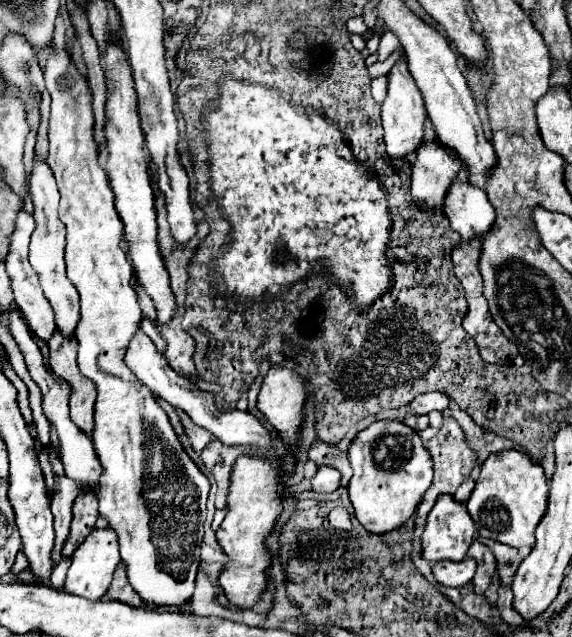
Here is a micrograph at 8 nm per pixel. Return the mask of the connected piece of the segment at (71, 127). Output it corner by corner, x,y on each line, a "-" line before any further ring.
55,44
47,48
45,88
51,94
47,164
51,166
61,192
59,218
67,228
67,278
73,282
81,296
81,320
75,330
75,336
79,340
79,370
97,386
95,428
91,438
97,458
103,466
103,476
99,480
97,492
99,516
105,518
109,526
117,532
121,560
125,562
129,584
141,596
141,600
149,606
179,608
191,600
195,590
195,574
199,568
201,548
199,536
203,536
203,522
207,514
209,480
181,448
169,424
169,418
155,402
153,392
145,388
123,362
125,348
135,330
139,328
143,314
131,284
133,268
119,246
123,222
113,206
113,190
109,188
107,174
99,164
99,146
93,138
93,92
89,88
87,78
73,64
67,48
57,50

